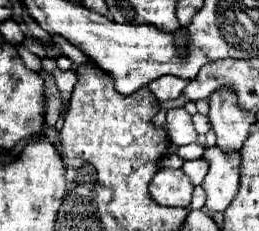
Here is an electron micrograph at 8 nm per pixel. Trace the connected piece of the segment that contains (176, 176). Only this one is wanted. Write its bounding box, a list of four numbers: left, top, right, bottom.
[150,168,192,208]

